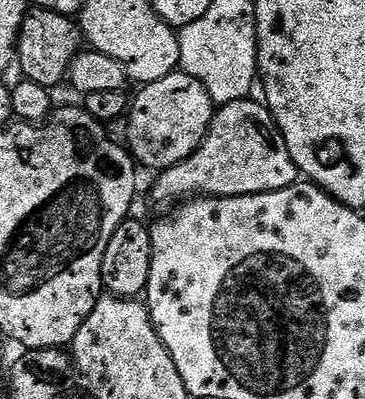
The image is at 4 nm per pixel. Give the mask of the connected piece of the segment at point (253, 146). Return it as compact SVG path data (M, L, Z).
M248 96L241 100L233 100L229 104L218 107L215 118L211 122L205 140L181 164L171 166L162 171L151 190L151 202L159 212L167 212L176 204L184 200L197 197L205 198L232 198L233 196L249 196L250 194L264 194L277 192L281 188L289 188L300 181L299 169L293 164L293 156L289 156L289 148L285 144L285 136L277 128L270 110L262 101L254 102L254 97Z

